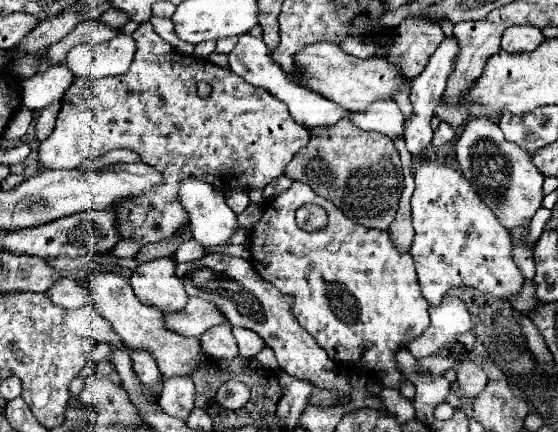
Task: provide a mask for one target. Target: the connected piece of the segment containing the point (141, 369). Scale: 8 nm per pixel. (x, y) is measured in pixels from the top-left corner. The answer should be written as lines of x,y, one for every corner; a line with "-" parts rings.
133,350
131,362
133,362
133,370
135,370
137,378
143,384
155,384
155,380
161,380
161,372
157,368
157,362
147,350

